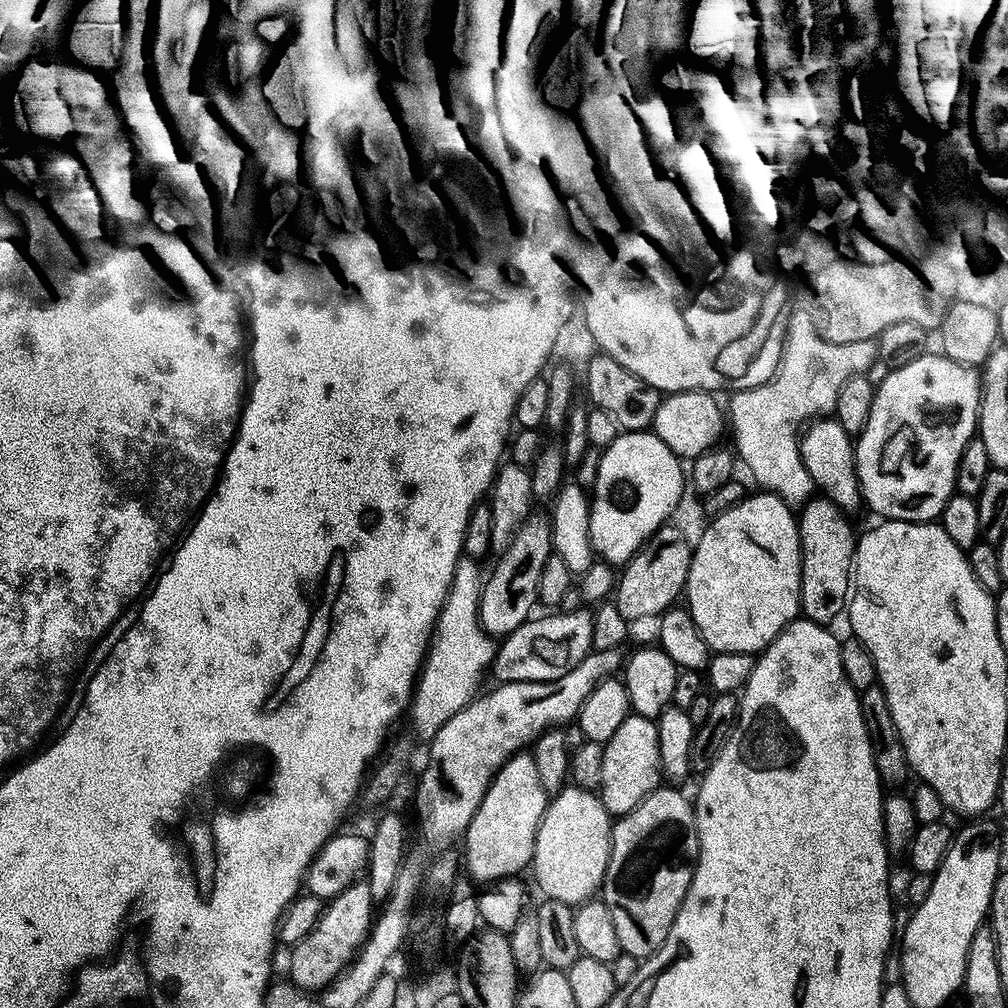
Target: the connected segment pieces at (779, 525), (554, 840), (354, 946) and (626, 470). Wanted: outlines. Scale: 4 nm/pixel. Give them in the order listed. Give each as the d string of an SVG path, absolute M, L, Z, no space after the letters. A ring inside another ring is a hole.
M756 490L707 521L708 529L695 541L686 589L686 607L713 653L760 654L793 620L801 615L802 550L800 526L793 505L773 492Z
M565 786L549 799L540 819L530 865L530 872L536 875L536 884L545 897L579 906L601 891L612 849L613 823L595 791Z
M364 878L357 879L340 894L329 899L324 905L324 913L318 918L310 934L306 934L306 938L302 938L297 944L291 945L287 979L297 988L310 993L327 988L368 939L374 919L372 907L374 901L370 886Z
M645 430L643 432L621 431L616 440L608 447L605 447L599 454L601 454L601 456L600 465L596 468L596 485L594 485L593 488L590 488L590 534L592 535L592 547L595 555L599 557L601 561L607 561L608 564L612 566L623 566L628 563L628 559L633 556L633 554L635 554L635 552L663 526L663 524L669 523L671 516L668 515L679 506L680 495L684 492L684 484L686 488L686 468L680 457L675 456L670 450L670 446L666 446L666 442L662 442L662 438L658 438L656 433L651 430Z

